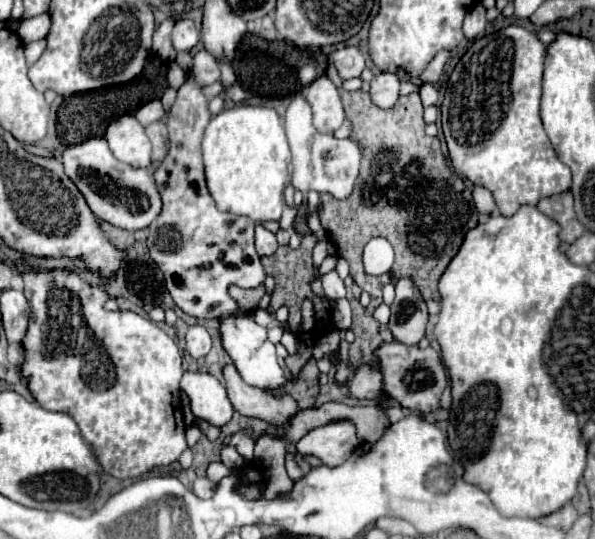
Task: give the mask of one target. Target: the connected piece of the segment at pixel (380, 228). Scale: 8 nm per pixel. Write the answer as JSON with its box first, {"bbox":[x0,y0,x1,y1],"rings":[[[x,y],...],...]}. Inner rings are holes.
{"bbox":[321,91,479,315],"rings":[[[343,91],[341,93],[345,115],[351,121],[351,139],[361,149],[361,171],[355,183],[353,193],[349,199],[333,199],[331,195],[321,195],[323,213],[321,213],[321,225],[325,231],[329,231],[331,241],[339,249],[339,255],[349,261],[351,277],[353,281],[371,295],[371,303],[367,305],[367,315],[371,315],[381,305],[381,289],[385,283],[397,283],[401,277],[413,279],[417,283],[417,289],[421,291],[423,299],[435,299],[439,301],[441,295],[437,291],[439,277],[443,275],[449,261],[457,255],[465,235],[469,229],[473,229],[479,223],[479,213],[465,197],[465,183],[463,179],[447,165],[441,145],[437,137],[429,137],[425,133],[425,121],[423,121],[423,105],[419,93],[409,93],[397,99],[397,103],[391,109],[377,107],[369,93],[363,91]],[[373,237],[385,237],[395,247],[395,263],[389,273],[383,273],[381,277],[371,277],[363,271],[363,247]]]}

